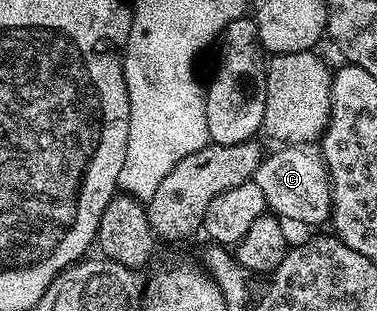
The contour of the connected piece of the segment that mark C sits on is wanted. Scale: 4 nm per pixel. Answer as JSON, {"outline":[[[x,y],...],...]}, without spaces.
{"outline":[[[280,146],[275,149],[273,156],[265,155],[256,168],[254,177],[258,190],[262,190],[265,205],[275,215],[285,221],[297,220],[300,224],[320,224],[332,215],[332,181],[328,169],[324,167],[324,161],[304,146]]]}

